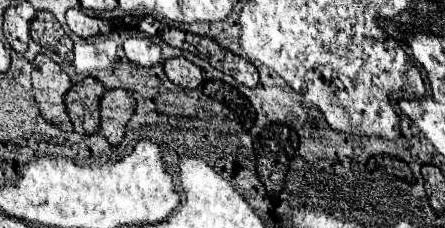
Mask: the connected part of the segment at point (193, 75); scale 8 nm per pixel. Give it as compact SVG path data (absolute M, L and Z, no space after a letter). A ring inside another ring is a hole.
M182 57L166 59L164 61L164 73L172 83L176 83L184 89L196 89L204 83L204 71Z

